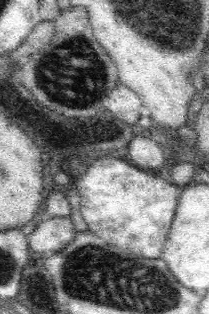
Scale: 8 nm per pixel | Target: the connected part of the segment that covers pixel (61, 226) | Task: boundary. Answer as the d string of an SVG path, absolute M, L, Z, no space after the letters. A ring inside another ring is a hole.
M67 217L40 218L37 227L28 235L31 252L52 254L74 240L76 229Z

